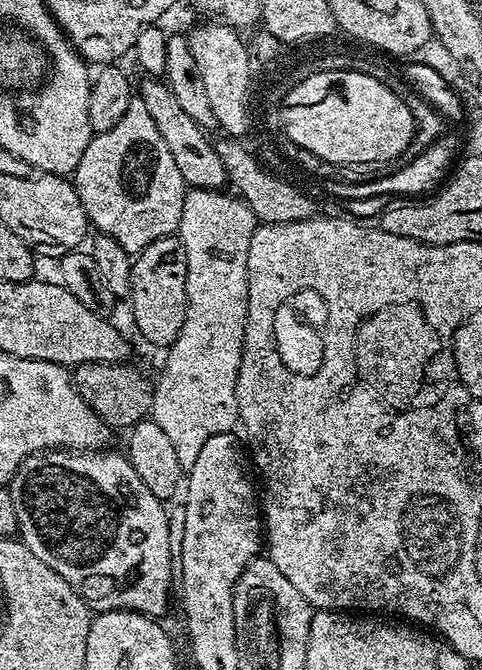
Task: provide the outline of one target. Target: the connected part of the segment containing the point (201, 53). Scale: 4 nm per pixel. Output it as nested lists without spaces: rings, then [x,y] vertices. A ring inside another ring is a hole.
[[[218,20],[204,22],[201,28],[189,31],[188,34],[190,48],[201,71],[216,123],[221,130],[223,128],[226,131],[223,133],[232,138],[242,138],[247,131],[247,134],[251,131],[250,76],[254,72],[250,65],[249,47],[239,36],[237,29]]]

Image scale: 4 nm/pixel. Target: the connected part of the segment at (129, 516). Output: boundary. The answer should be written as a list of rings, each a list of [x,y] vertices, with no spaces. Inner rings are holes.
[[[49,450],[38,452],[35,456],[28,456],[14,473],[10,483],[7,485],[10,498],[14,498],[14,510],[18,513],[18,536],[24,541],[24,545],[54,574],[66,578],[70,586],[90,605],[93,613],[101,612],[140,612],[143,616],[153,618],[163,617],[163,612],[168,608],[168,599],[172,596],[172,580],[174,584],[174,557],[170,554],[170,530],[168,529],[169,509],[158,498],[150,492],[150,489],[138,476],[138,470],[134,468],[123,451],[97,450],[95,452],[73,452],[71,450]]]

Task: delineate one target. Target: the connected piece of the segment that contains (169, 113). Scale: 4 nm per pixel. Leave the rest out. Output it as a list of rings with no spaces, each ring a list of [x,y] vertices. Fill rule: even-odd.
[[[144,78],[144,81],[138,84],[138,99],[146,102],[146,110],[150,110],[150,119],[154,121],[154,126],[158,126],[158,134],[162,134],[162,139],[166,141],[166,147],[170,149],[185,185],[189,189],[223,189],[228,175],[222,166],[222,158],[218,158],[215,143],[204,137],[207,136],[205,129],[200,128],[198,122],[190,118],[190,114],[186,114],[186,109],[178,103],[178,98],[174,98],[174,90],[170,90],[168,83],[160,78]]]

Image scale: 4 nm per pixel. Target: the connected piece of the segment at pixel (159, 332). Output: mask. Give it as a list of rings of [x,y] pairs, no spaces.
[[[179,235],[158,238],[146,250],[135,253],[132,261],[132,320],[136,328],[161,350],[172,347],[182,326],[188,322],[188,263],[186,250]]]

